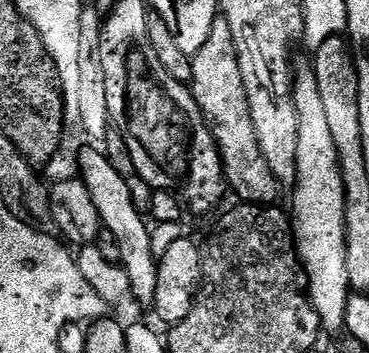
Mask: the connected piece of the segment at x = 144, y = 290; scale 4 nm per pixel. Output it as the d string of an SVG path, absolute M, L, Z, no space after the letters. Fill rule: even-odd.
M86 148L82 152L82 173L80 173L80 179L83 184L86 185L86 189L88 190L88 194L92 194L92 202L96 202L96 210L98 211L98 216L102 219L102 227L103 229L106 229L108 231L112 232L112 236L116 240L116 244L120 248L120 254L119 254L119 261L120 266L125 270L127 276L128 276L128 282L130 283L130 290L133 296L133 299L138 299L140 303L146 304L146 306L153 305L154 303L154 295L156 294L156 278L158 277L158 266L156 263L156 257L153 254L152 250L152 242L150 241L150 231L151 229L148 227L147 221L144 219L142 221L142 216L140 213L138 213L138 208L136 205L134 205L134 200L132 197L132 191L131 188L129 188L128 185L126 185L126 182L123 178L121 178L120 174L116 172L116 170L113 169L112 162L109 161L109 158L105 151L99 150L97 152L94 148Z

